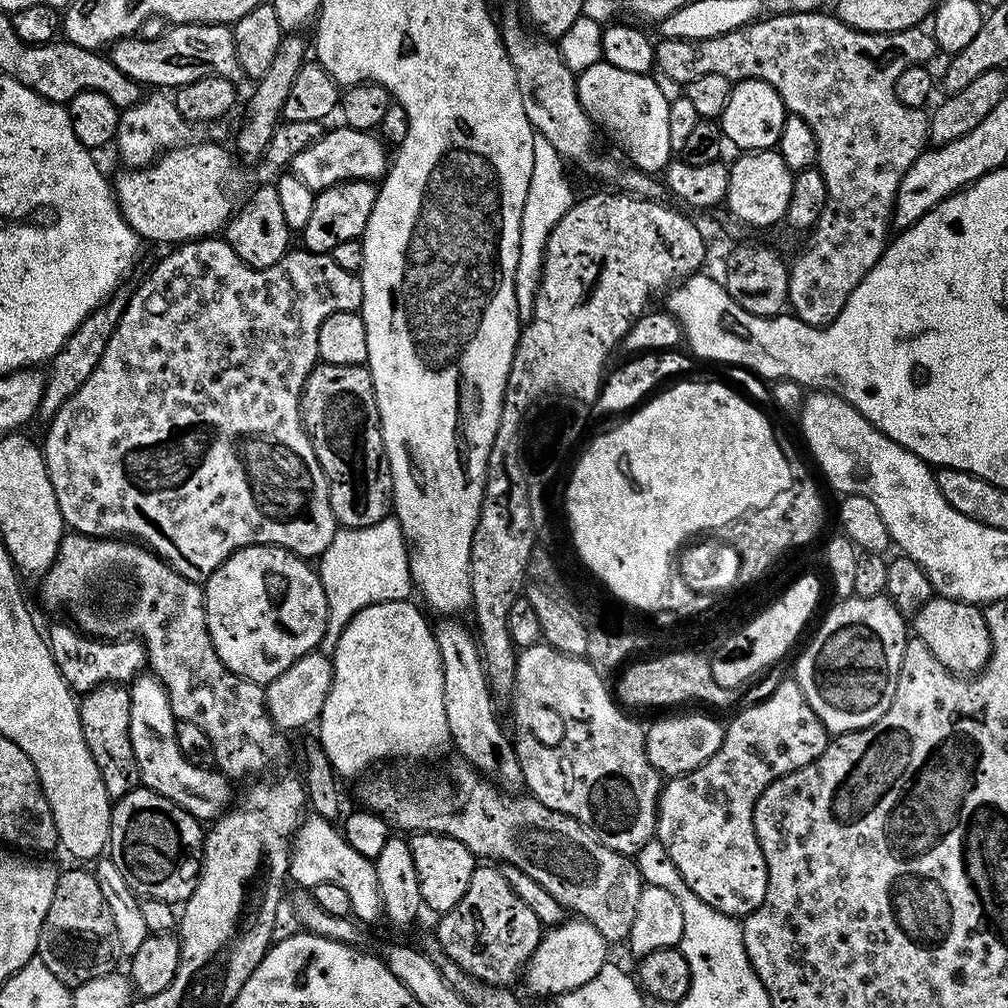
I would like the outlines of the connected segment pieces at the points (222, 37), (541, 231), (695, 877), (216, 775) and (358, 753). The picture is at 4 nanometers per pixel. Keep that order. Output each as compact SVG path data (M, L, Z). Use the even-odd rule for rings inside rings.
M177 24L167 30L169 32L165 36L158 37L157 40L129 38L116 41L110 48L112 64L118 66L118 70L122 70L122 74L126 74L126 78L135 80L141 86L149 84L152 87L149 89L152 90L179 90L207 76L221 76L233 82L241 79L242 73L236 49L236 33L231 27L223 24Z
M536 135L534 138L534 174L530 178L530 194L526 194L526 206L522 214L522 240L519 242L518 270L515 272L516 300L519 302L521 317L529 317L535 307L536 293L539 291L543 276L544 251L548 248L548 239L556 224L566 218L568 211L578 203L578 196L572 193L568 182L566 161L563 156L546 142L546 138Z
M788 678L785 684L773 690L772 696L746 709L732 725L727 725L722 750L718 750L710 762L689 776L669 779L663 785L655 839L665 847L670 862L674 862L686 886L690 886L706 906L712 906L727 916L747 918L760 909L762 902L766 902L768 867L764 849L756 837L756 803L773 782L813 764L828 749L829 743L830 733L810 710L795 679Z
M137 676L131 681L130 691L130 742L134 746L134 758L138 762L140 784L152 792L162 794L162 798L174 802L196 820L219 820L233 803L233 785L229 777L211 767L199 768L185 756L184 751L180 749L180 739L176 737L178 721L172 713L168 692L155 676Z
M386 602L362 610L347 624L335 643L340 655L335 657L332 674L332 686L336 691L326 698L324 709L320 711L318 739L337 777L355 781L379 760L424 760L439 748L449 747L451 734L446 718L442 654L433 625L428 625L427 618L412 602ZM340 703L361 708L368 716L336 716L336 704Z

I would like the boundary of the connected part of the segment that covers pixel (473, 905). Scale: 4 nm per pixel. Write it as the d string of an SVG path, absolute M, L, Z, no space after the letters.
M477 867L466 898L454 910L443 913L442 920L448 923L446 955L466 975L494 988L512 986L521 977L542 935L540 916L514 894L499 867Z

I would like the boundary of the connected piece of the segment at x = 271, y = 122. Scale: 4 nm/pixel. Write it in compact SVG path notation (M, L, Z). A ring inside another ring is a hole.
M285 35L282 46L278 50L278 58L274 58L274 66L266 70L266 74L255 85L256 93L248 104L248 121L240 128L236 136L235 151L240 151L239 159L260 160L265 159L265 152L275 136L276 129L282 123L286 98L290 98L290 86L294 84L294 78L298 76L298 70L302 68L310 56L310 44L303 40L303 35Z

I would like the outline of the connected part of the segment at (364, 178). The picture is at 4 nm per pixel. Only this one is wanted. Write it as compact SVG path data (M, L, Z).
M340 126L340 129L325 133L324 137L306 147L290 165L291 175L296 176L312 192L321 193L343 182L376 182L387 175L390 167L390 156L387 156L387 147L383 141L373 133L357 131L347 126Z

